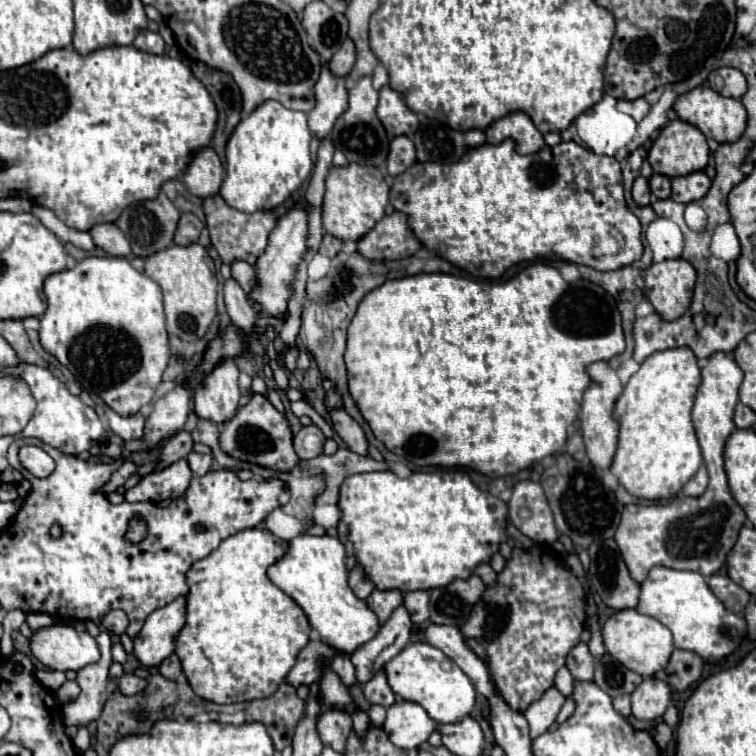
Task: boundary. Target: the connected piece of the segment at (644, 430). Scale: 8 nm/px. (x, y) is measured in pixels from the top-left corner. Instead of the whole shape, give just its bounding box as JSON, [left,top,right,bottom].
[610,348,702,500]

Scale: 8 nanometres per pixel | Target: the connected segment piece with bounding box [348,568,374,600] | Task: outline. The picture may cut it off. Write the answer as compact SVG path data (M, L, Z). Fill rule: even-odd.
M354 568L352 572L350 572L350 588L354 590L354 594L360 598L360 600L366 600L370 594L372 594L372 590L374 590L374 586L364 578L364 572L360 570L360 568Z

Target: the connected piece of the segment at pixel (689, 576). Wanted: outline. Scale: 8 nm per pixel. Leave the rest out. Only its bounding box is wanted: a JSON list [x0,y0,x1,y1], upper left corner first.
[636,566,746,662]

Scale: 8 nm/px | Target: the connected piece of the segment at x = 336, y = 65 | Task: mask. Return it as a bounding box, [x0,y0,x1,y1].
[328,40,356,76]

